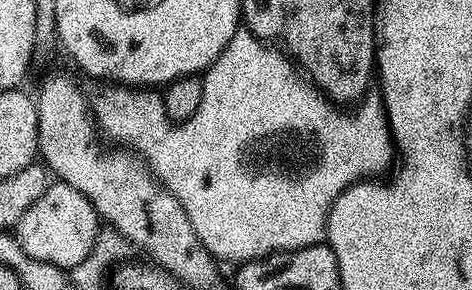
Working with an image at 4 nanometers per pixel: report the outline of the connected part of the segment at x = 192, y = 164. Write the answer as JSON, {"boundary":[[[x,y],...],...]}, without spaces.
{"boundary":[[[239,29],[234,32],[232,45],[227,45],[220,53],[217,61],[206,68],[201,76],[204,97],[200,97],[200,109],[192,113],[184,121],[175,122],[168,117],[164,109],[161,94],[154,89],[139,89],[125,85],[106,85],[98,96],[92,99],[92,118],[97,130],[103,136],[111,139],[111,144],[122,149],[132,149],[139,159],[150,168],[159,183],[163,183],[174,194],[176,201],[180,201],[182,208],[188,213],[188,221],[192,221],[192,229],[196,229],[196,237],[210,250],[215,260],[227,259],[233,265],[249,263],[252,259],[263,259],[264,256],[275,251],[295,251],[308,245],[323,242],[326,237],[326,222],[328,213],[336,201],[336,197],[348,189],[353,183],[370,181],[375,178],[377,171],[391,170],[396,159],[394,141],[390,133],[390,122],[386,119],[386,109],[377,94],[370,93],[353,108],[351,115],[342,115],[343,108],[335,105],[309,81],[301,83],[298,80],[300,71],[292,62],[289,55],[269,42],[257,39],[252,32]]]}

